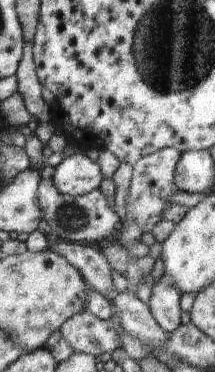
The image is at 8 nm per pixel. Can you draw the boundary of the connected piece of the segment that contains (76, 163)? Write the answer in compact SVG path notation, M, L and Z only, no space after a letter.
M81 153L65 158L57 167L54 181L64 195L74 197L92 194L101 190L104 173L100 163Z

